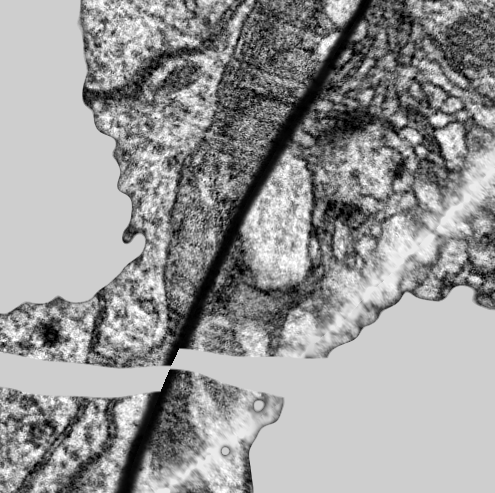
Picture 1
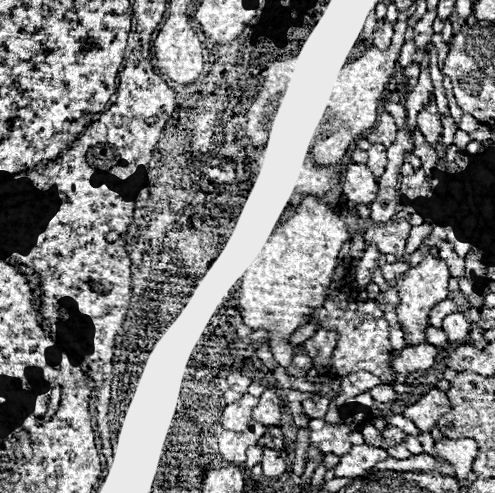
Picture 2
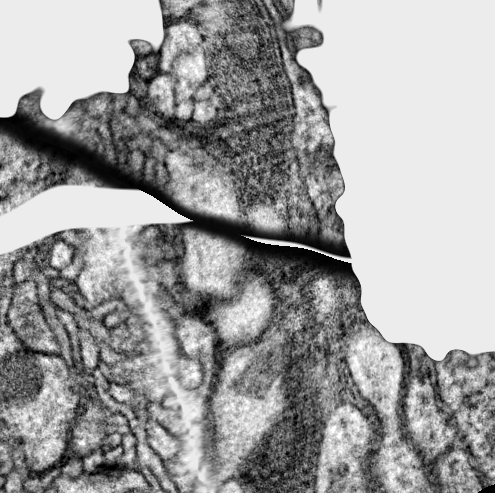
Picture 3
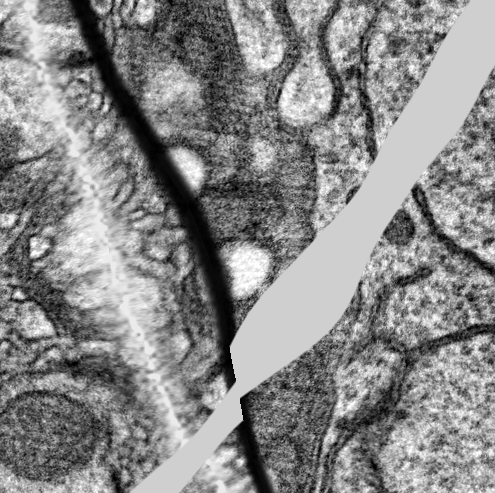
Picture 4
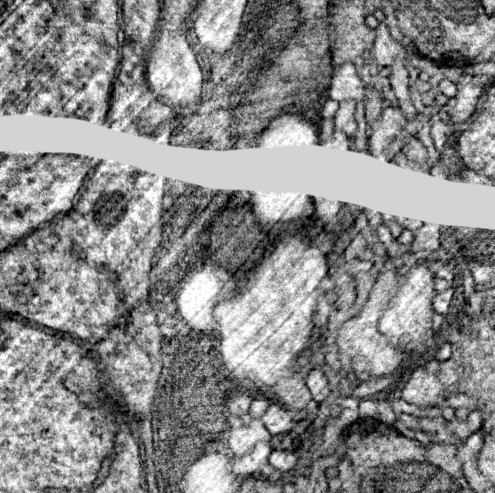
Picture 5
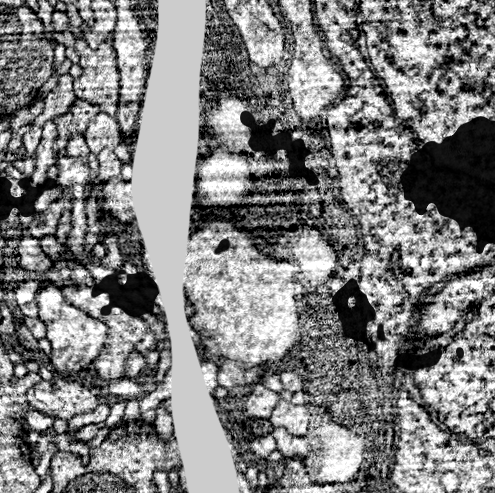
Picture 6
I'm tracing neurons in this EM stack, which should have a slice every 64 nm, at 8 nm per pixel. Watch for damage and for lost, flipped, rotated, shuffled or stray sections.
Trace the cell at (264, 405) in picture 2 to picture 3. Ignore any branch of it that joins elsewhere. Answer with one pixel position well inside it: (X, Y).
(159, 88)

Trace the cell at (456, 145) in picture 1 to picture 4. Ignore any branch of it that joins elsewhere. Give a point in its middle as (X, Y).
(31, 324)

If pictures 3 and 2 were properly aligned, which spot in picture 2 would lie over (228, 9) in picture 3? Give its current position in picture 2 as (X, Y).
(185, 460)

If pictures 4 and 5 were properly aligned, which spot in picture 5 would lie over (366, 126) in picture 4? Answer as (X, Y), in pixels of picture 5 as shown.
(115, 95)

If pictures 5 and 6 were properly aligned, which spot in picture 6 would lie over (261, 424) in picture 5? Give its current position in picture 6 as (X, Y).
(275, 404)

